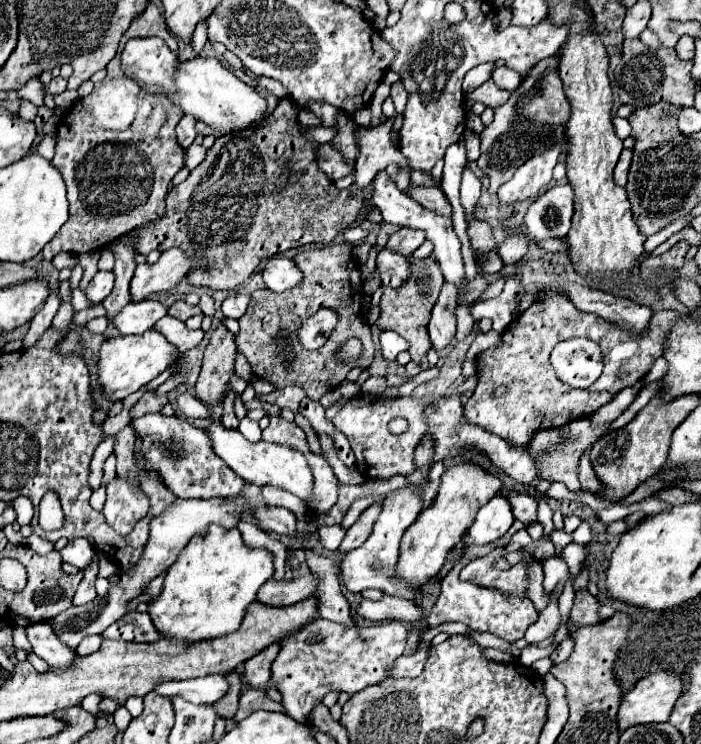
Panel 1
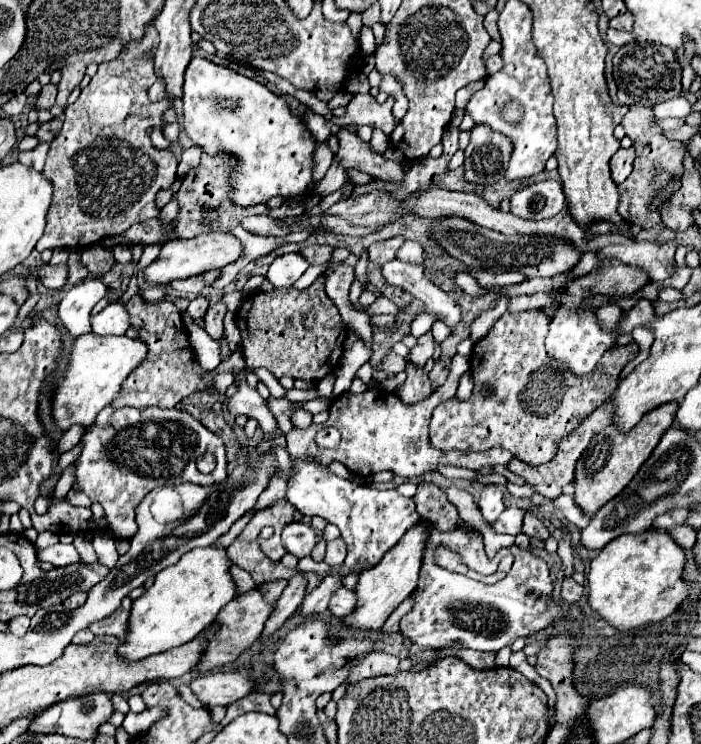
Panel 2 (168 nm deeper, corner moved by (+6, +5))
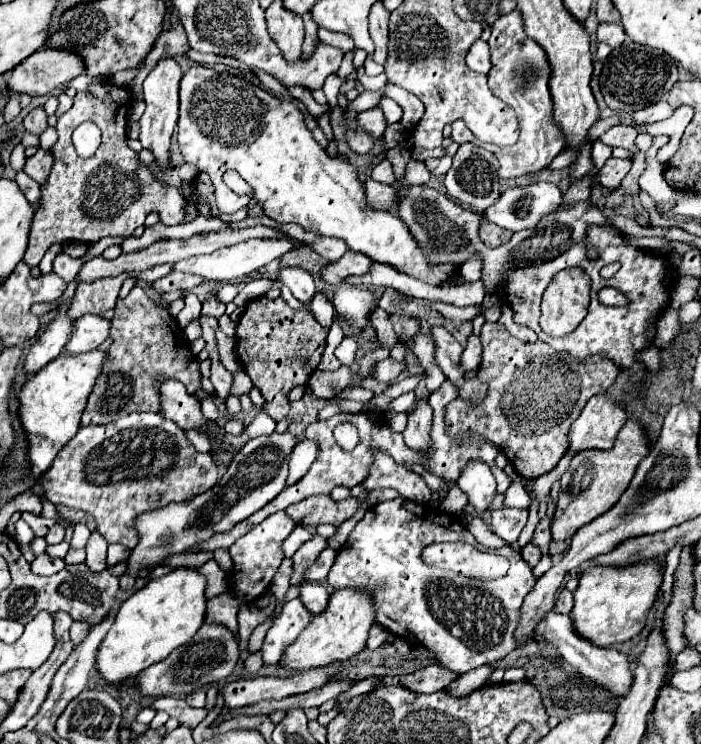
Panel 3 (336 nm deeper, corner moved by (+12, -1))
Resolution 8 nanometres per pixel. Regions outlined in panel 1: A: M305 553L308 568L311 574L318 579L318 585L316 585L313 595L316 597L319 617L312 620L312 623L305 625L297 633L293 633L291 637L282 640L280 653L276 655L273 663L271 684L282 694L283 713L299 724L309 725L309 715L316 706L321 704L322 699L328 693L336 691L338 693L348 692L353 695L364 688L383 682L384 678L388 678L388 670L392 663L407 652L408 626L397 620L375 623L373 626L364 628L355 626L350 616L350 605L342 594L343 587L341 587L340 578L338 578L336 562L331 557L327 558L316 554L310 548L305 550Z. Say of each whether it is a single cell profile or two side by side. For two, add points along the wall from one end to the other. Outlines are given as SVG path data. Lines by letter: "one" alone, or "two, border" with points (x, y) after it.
A: two, border (319, 617), (338, 621), (342, 624), (353, 625)

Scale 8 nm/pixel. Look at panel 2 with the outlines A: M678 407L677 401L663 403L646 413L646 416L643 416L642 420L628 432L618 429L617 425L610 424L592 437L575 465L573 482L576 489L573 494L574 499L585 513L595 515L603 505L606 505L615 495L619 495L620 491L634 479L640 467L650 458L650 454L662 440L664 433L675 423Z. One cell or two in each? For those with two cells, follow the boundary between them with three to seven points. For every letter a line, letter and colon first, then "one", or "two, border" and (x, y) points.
A: one

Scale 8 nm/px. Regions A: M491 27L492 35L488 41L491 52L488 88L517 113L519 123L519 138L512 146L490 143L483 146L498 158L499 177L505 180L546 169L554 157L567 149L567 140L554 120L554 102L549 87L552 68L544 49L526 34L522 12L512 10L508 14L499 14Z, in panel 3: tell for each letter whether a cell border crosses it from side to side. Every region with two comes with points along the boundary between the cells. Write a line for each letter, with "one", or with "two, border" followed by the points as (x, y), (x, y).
A: one

